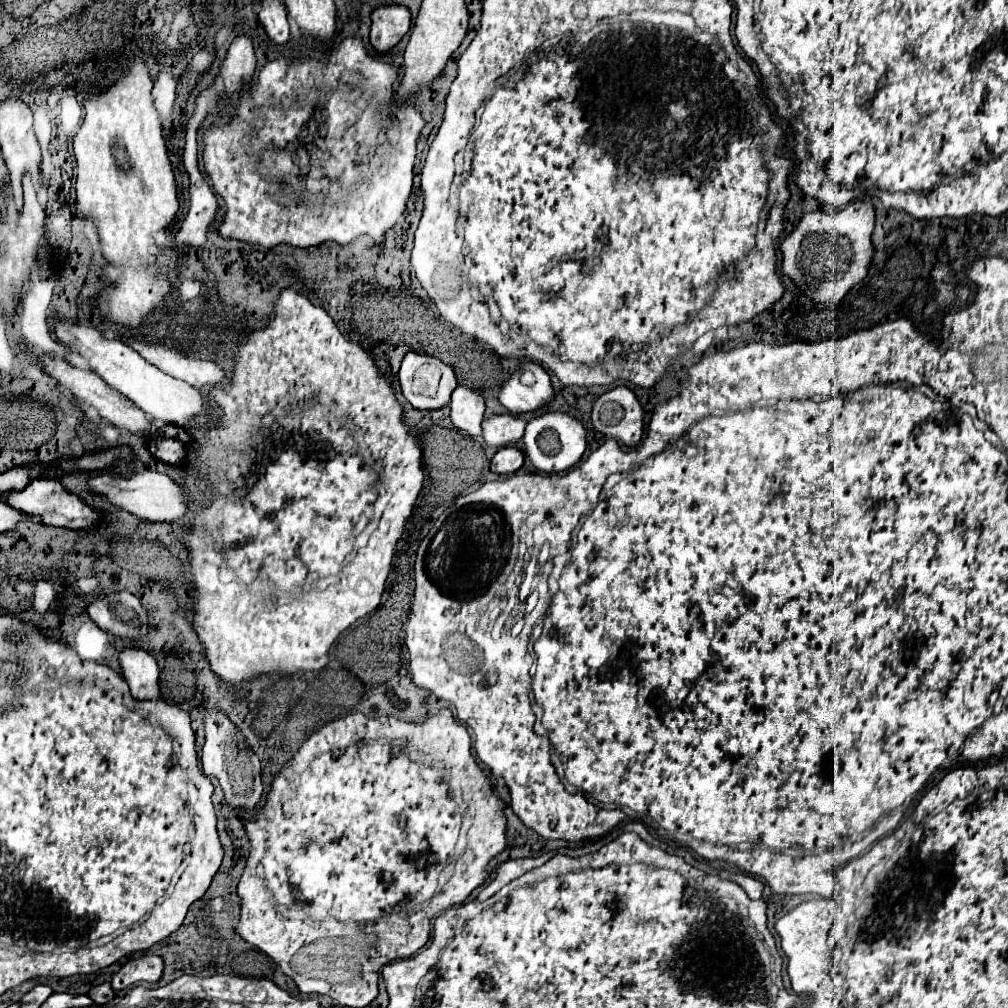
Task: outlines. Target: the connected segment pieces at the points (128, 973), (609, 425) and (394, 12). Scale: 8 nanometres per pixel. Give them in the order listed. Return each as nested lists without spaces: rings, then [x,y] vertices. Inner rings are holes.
[[[141,955],[133,957],[121,965],[121,969],[113,975],[111,987],[115,991],[127,989],[135,983],[155,983],[163,973],[163,961],[157,955]]]
[[[615,387],[593,401],[591,423],[605,437],[633,447],[643,435],[643,409],[631,389]]]
[[[379,5],[371,11],[371,45],[385,53],[409,31],[411,13],[405,5]]]

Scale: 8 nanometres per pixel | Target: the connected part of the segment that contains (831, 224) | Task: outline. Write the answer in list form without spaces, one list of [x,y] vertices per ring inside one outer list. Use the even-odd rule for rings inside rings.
[[[851,201],[835,213],[813,211],[805,213],[795,229],[787,233],[779,249],[783,253],[781,273],[789,277],[795,287],[813,303],[827,303],[837,307],[841,299],[865,279],[873,259],[873,235],[875,209],[871,201]]]

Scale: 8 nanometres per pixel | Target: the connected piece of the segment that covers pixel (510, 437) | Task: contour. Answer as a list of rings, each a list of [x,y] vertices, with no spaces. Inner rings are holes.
[[[493,415],[483,419],[483,439],[489,447],[505,447],[523,437],[525,431],[525,419],[519,415]]]

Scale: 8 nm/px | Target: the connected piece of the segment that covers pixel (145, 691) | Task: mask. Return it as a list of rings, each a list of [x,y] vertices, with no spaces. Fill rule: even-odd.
[[[125,647],[119,653],[119,665],[123,679],[129,685],[129,691],[135,699],[159,699],[159,667],[155,657],[145,649]]]

